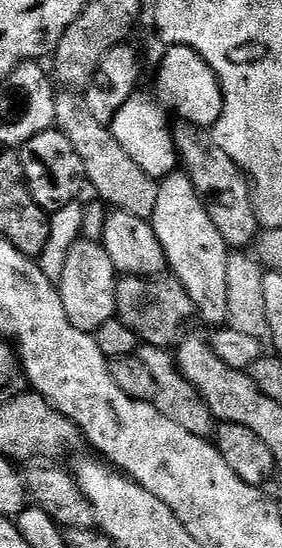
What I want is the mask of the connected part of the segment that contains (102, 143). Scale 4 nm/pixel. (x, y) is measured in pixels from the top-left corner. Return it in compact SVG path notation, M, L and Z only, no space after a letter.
M65 90L57 97L55 106L57 115L56 131L63 135L75 146L75 154L85 164L85 179L88 187L94 188L110 205L110 209L135 214L135 218L152 221L155 214L155 202L159 199L158 181L152 180L149 172L139 170L135 162L127 155L127 150L115 142L112 131L106 125L95 122L91 110L85 104L84 95L73 90Z

